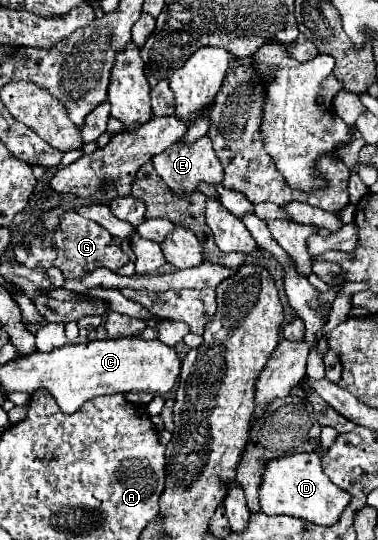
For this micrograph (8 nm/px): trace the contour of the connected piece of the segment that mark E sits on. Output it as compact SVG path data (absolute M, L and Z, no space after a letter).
M203 135L201 139L197 139L193 143L177 141L169 149L165 149L165 153L153 155L153 165L155 165L155 171L159 173L159 177L179 195L189 195L193 189L197 189L199 181L215 185L215 183L221 183L221 179L223 179L223 167L219 163L219 157L215 155L209 135Z

